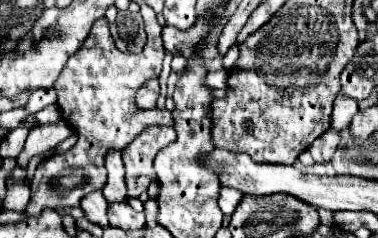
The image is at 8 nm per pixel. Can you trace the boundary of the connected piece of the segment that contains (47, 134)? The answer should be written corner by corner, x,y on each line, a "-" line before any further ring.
61,119
55,125
37,125
37,127
33,127
27,141
25,141
25,147
23,147
21,155
17,157
17,163
21,167
27,167
29,159
33,155
41,155
41,153
57,147
71,133
73,133
73,129
69,129
69,123
65,119

